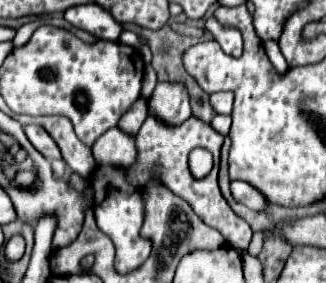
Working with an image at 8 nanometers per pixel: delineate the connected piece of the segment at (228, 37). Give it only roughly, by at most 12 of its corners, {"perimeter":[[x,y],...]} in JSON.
{"perimeter":[[215,18],[206,20],[222,50],[233,57],[243,53],[239,30],[224,28]]}

